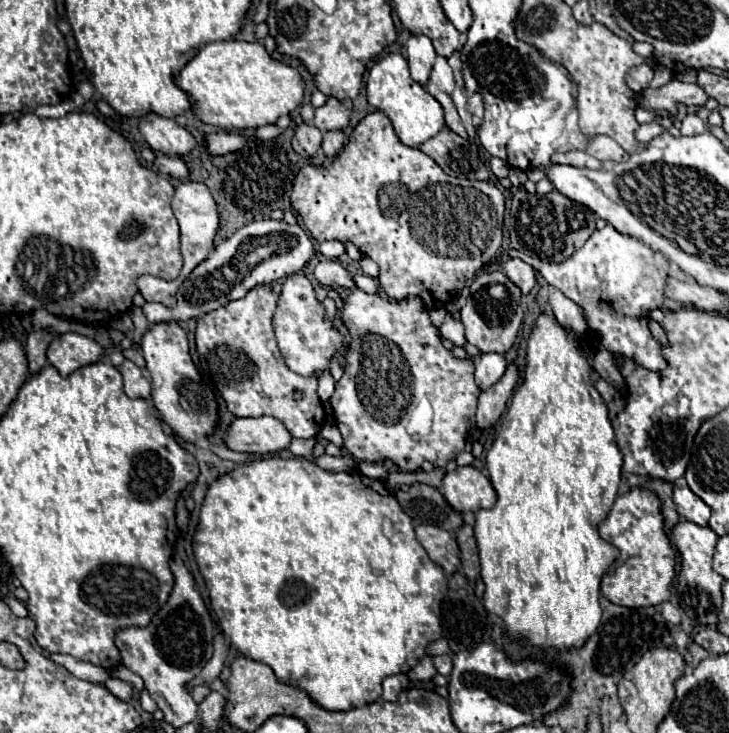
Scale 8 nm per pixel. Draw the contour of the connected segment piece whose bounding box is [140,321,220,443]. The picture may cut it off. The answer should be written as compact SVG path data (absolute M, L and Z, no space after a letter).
M174 321L152 325L152 329L146 331L140 347L146 359L146 369L154 383L152 401L162 421L170 425L172 431L186 443L198 443L200 439L208 439L216 431L220 421L218 401L214 391L204 391L202 387L202 377L190 357L190 345L184 329Z

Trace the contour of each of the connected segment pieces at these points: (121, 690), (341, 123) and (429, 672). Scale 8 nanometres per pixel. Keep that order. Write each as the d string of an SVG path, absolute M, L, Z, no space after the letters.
M112 677L112 679L108 679L104 685L106 685L106 689L108 689L112 695L116 695L118 699L130 701L130 697L132 697L132 687L130 687L130 683Z
M330 97L324 107L316 109L314 115L314 125L322 131L336 131L336 129L342 131L348 127L348 121L350 121L350 109L334 97Z
M426 655L426 657L408 673L408 677L410 677L410 679L428 681L428 679L432 679L436 673L438 673L438 671L436 671L436 667L434 667L434 657Z

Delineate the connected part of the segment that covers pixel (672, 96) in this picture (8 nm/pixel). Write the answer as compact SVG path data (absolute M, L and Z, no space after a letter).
M672 79L660 89L644 89L640 95L640 105L656 111L676 111L676 103L702 107L708 101L708 95L696 83L682 83Z

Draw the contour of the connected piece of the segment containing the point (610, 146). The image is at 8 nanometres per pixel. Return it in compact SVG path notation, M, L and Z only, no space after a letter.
M606 135L592 137L592 143L588 145L586 151L590 155L594 155L596 159L600 159L600 161L616 161L616 163L620 163L620 161L630 159L630 155L614 139L610 139Z

